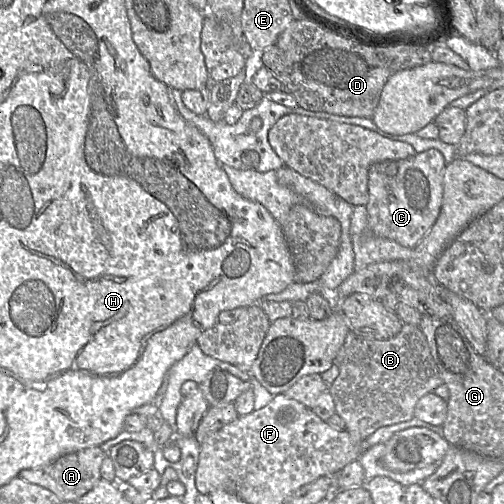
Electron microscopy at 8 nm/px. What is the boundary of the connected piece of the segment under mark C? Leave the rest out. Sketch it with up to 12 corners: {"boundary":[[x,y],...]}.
{"boundary":[[436,149],[371,165],[368,230],[413,249],[439,216]]}

